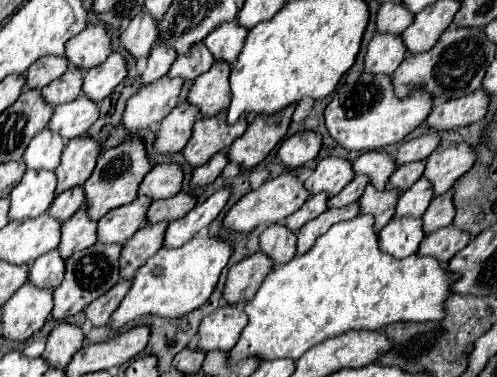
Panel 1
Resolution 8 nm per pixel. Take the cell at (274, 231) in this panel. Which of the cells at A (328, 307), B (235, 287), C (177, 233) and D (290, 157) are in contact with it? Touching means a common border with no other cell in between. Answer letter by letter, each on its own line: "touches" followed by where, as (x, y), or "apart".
A: touches (286, 261)
B: touches (268, 256)
C: apart
D: apart

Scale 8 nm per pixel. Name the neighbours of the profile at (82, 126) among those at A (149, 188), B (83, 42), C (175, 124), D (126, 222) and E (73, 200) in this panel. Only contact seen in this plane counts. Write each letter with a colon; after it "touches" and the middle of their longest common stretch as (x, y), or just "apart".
A: apart
B: apart
C: apart
D: apart
E: apart

